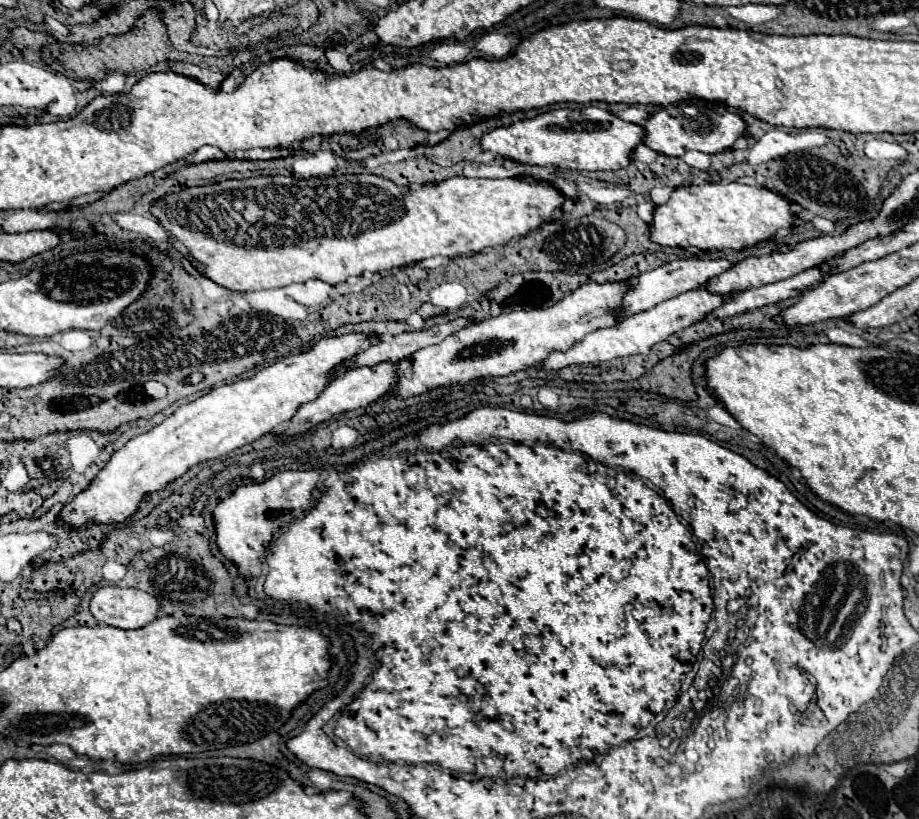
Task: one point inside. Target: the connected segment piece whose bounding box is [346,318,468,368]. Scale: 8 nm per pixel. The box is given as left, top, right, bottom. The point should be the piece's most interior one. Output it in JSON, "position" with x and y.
{"position":[403,345]}

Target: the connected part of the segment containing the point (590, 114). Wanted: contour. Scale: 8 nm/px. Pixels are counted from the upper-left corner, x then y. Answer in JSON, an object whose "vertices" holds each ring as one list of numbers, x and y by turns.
{"vertices":[[598,106,586,108,560,108,552,112,544,112,532,120,520,120,508,128,496,128,482,138,482,148,496,152,504,158,512,158,520,164,536,164,536,166,556,166,556,168,570,168,570,170,620,170,626,168,632,160,632,154,638,144,644,140,644,128,632,122,624,122,622,118,614,116,608,110]]}

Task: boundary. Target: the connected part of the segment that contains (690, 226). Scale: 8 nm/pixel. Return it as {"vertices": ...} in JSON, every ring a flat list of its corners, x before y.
{"vertices":[[706,182,700,186,680,186,672,192,670,200,664,206,656,206,652,240,660,246,678,246,678,248,696,246,700,250,744,250,772,238,780,228,792,228,796,214,790,210,790,206,792,204,784,196,772,190,746,186,740,182,730,184]]}

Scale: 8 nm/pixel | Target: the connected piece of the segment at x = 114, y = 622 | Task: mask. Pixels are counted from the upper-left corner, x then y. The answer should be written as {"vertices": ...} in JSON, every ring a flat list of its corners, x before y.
{"vertices":[[102,586,90,600,90,612,98,624,124,630,142,628,160,616,160,602,138,588]]}

